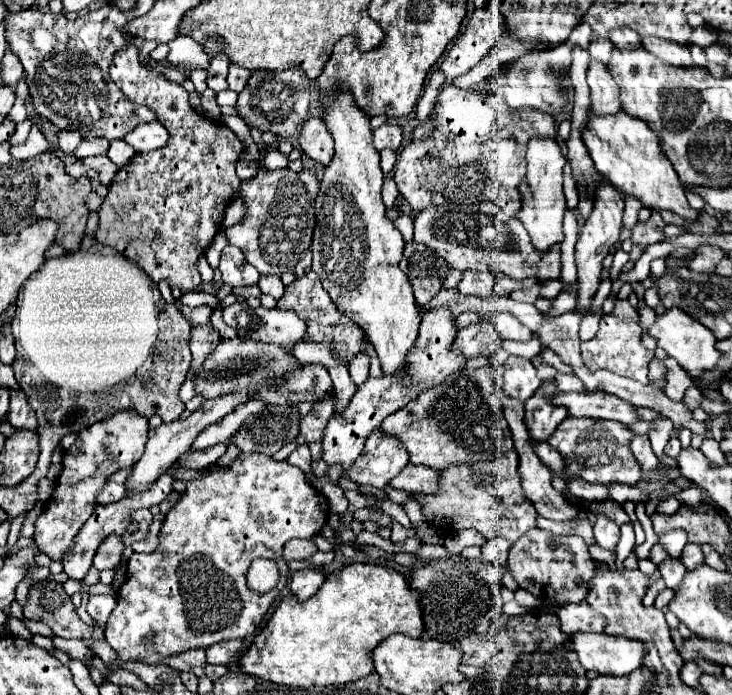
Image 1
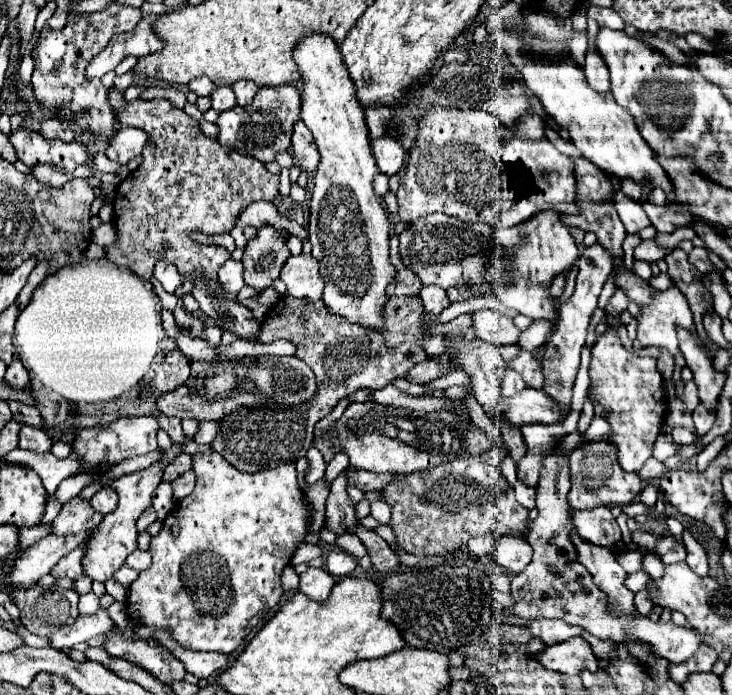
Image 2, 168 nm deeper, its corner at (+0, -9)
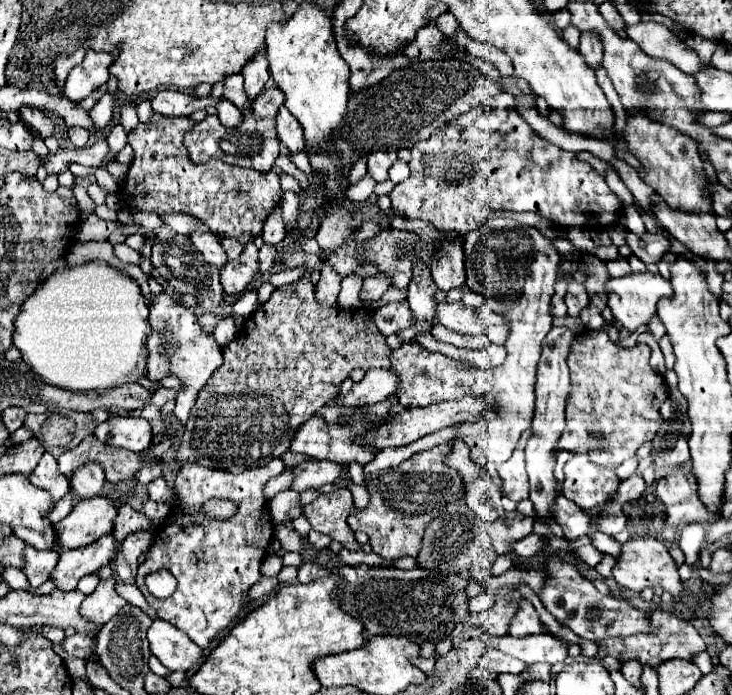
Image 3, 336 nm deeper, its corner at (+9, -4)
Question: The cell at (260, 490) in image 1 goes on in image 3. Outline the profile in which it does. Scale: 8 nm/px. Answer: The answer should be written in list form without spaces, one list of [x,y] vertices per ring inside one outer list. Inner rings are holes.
[[[281,459],[269,461],[265,467],[249,469],[239,475],[229,471],[185,463],[175,479],[177,503],[167,523],[157,529],[153,545],[139,565],[135,585],[157,611],[157,615],[179,627],[199,647],[209,647],[231,623],[237,621],[243,607],[249,605],[249,589],[263,577],[261,563],[273,539],[273,523],[267,511],[265,483],[285,469]],[[209,499],[229,499],[237,511],[229,519],[213,519],[203,511]],[[169,569],[177,579],[177,589],[167,599],[153,597],[145,587],[145,575]]]

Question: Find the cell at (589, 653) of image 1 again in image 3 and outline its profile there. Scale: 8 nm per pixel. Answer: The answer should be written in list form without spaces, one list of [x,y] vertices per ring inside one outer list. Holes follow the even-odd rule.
[[[547,633],[529,635],[525,639],[513,639],[511,635],[505,635],[505,637],[483,635],[483,641],[487,643],[487,647],[499,649],[515,659],[521,659],[527,665],[533,665],[539,661],[555,665],[559,661],[565,661],[569,655],[569,643]]]

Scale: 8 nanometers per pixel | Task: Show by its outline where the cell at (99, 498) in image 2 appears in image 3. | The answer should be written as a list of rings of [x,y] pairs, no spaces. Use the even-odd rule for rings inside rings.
[[[85,465],[79,471],[75,471],[73,481],[71,481],[71,489],[81,497],[81,499],[89,499],[95,495],[101,495],[105,485],[105,475],[101,471],[99,465]]]

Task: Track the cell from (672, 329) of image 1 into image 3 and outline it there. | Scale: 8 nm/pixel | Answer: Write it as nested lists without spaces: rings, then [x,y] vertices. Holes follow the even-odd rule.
[[[631,273],[627,277],[621,279],[611,279],[607,283],[607,291],[609,291],[609,301],[607,305],[613,311],[613,317],[629,331],[637,331],[643,325],[649,325],[649,321],[657,315],[657,301],[659,297],[671,297],[673,295],[673,287],[669,281],[665,281],[659,273]]]

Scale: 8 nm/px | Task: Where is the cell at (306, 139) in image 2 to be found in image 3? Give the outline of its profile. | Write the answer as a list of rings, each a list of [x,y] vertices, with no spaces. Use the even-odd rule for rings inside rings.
[[[281,107],[277,113],[277,135],[281,139],[281,143],[291,151],[291,153],[299,153],[303,151],[303,129],[299,125],[299,121],[285,109]]]

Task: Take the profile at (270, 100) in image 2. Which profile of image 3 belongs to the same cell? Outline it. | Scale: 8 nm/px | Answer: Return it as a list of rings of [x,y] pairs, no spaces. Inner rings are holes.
[[[275,85],[265,87],[249,105],[249,109],[243,109],[243,121],[241,127],[223,127],[223,123],[217,119],[217,115],[207,115],[201,123],[197,123],[195,131],[189,131],[185,135],[185,145],[189,147],[189,155],[195,163],[205,163],[209,159],[223,159],[225,163],[249,167],[257,171],[271,171],[275,157],[279,155],[279,139],[275,131],[275,117],[279,107],[285,103],[283,91]]]

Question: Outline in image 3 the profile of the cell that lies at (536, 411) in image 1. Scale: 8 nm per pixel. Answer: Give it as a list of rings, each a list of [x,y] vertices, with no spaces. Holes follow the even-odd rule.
[[[515,449],[511,458],[501,464],[497,470],[502,479],[502,492],[513,501],[521,501],[529,497],[529,478],[525,469],[525,454]]]

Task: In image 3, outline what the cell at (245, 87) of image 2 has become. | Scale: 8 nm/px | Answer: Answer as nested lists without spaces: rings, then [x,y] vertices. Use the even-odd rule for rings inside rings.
[[[259,53],[253,57],[251,63],[247,63],[241,71],[243,79],[245,79],[245,93],[249,99],[253,99],[253,95],[257,95],[265,83],[269,81],[269,65],[267,65],[267,55]]]

